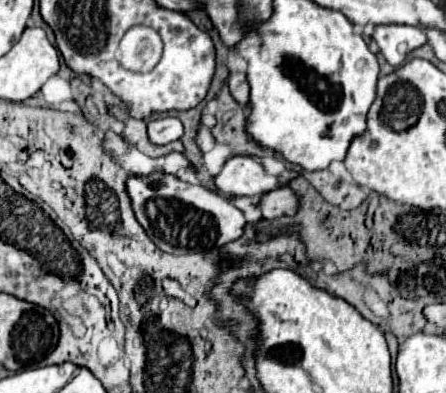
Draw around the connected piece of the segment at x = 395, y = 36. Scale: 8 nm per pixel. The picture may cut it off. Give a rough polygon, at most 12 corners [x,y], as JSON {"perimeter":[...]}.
{"perimeter":[[377,25],[371,39],[393,67],[427,43],[409,25]]}

